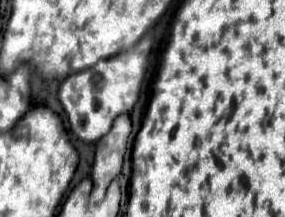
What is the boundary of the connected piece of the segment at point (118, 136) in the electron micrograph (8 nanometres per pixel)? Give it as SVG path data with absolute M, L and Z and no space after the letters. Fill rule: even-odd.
M123 113L123 117L115 117L115 125L111 125L111 133L107 133L103 141L95 143L95 159L91 171L93 201L99 201L105 195L109 183L121 173L129 133L131 133L131 119L127 113Z

